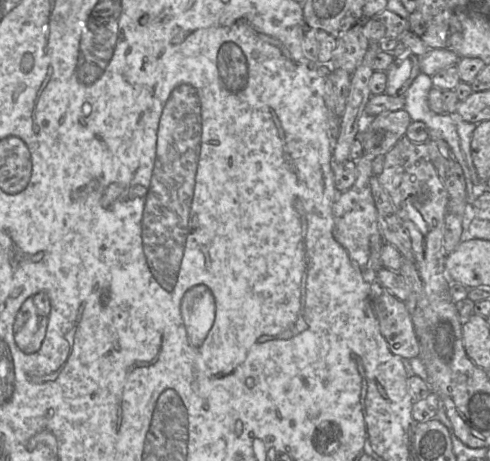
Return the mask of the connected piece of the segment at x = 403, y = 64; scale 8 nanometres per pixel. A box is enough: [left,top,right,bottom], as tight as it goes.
[385,53,420,96]

